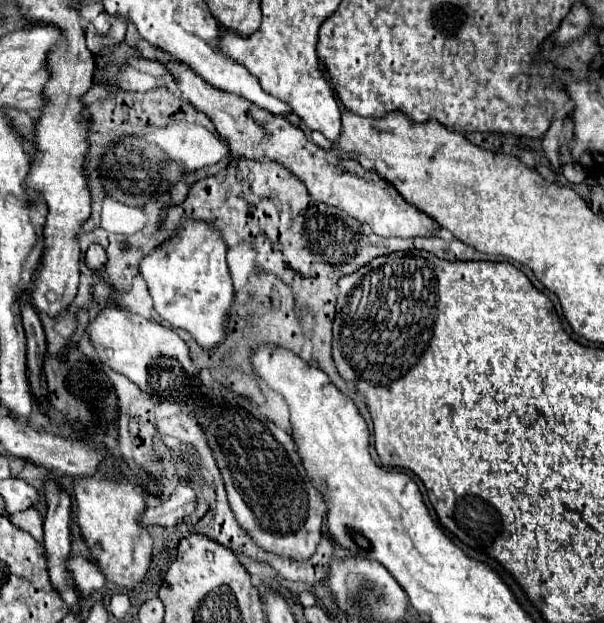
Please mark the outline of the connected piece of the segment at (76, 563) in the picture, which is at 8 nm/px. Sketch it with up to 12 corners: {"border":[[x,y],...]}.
{"border":[[71,553],[73,575],[83,597],[105,585],[103,573],[85,557]]}

